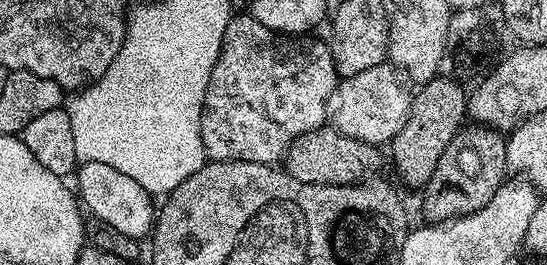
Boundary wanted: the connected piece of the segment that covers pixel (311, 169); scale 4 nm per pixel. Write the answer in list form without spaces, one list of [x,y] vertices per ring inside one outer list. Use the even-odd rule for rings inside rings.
[[[332,126],[317,128],[298,137],[288,148],[282,167],[289,176],[307,184],[351,186],[361,179],[364,168],[376,168],[380,164],[381,149],[375,144],[364,144],[358,138],[343,136]]]

